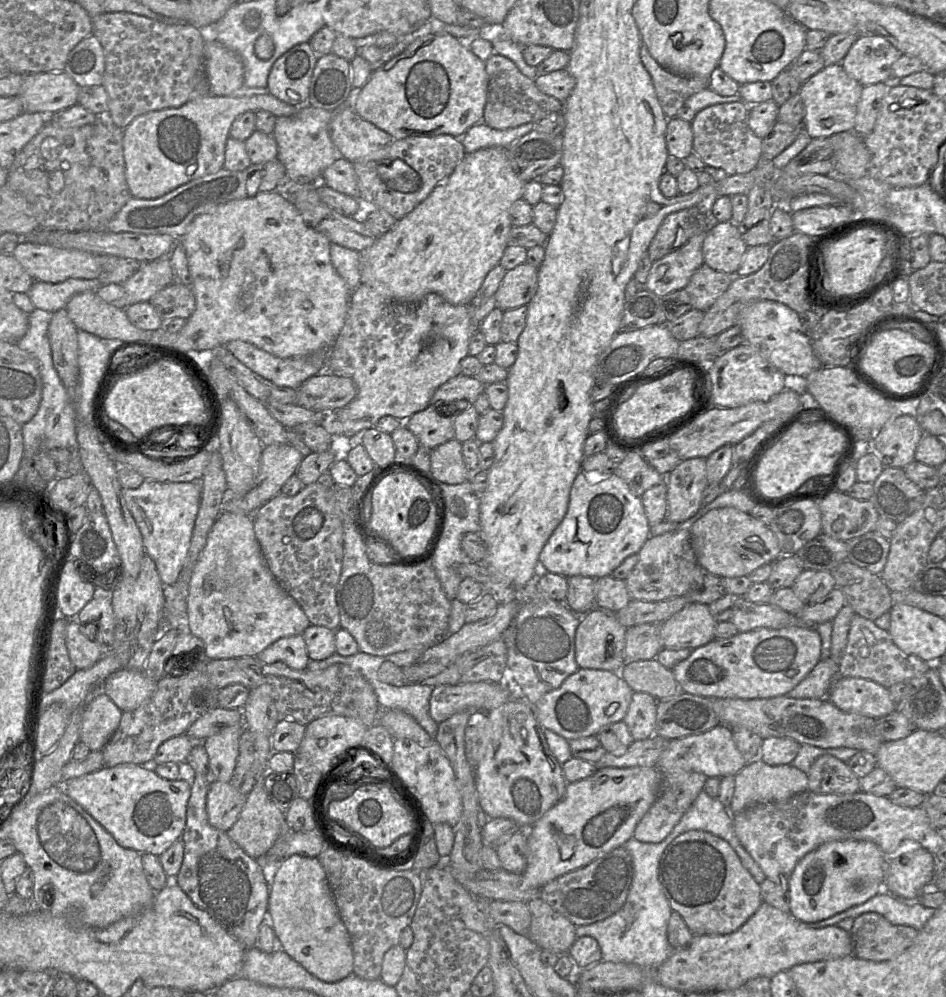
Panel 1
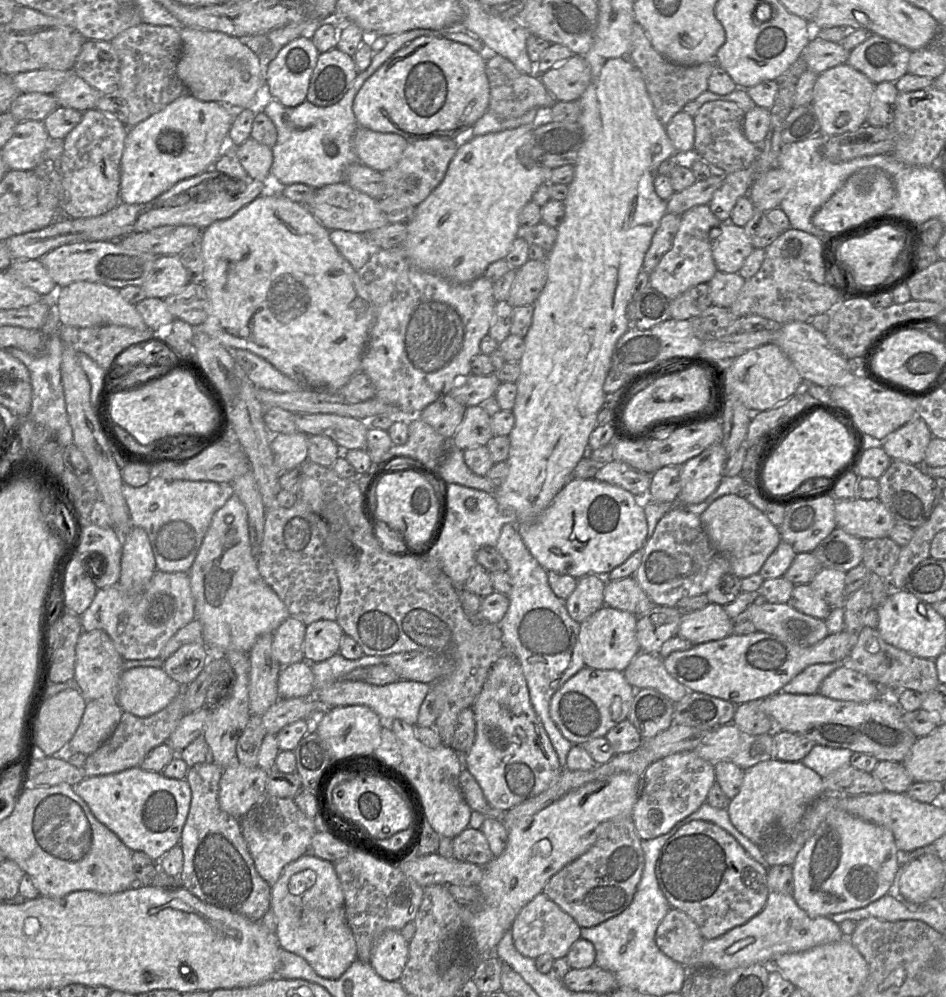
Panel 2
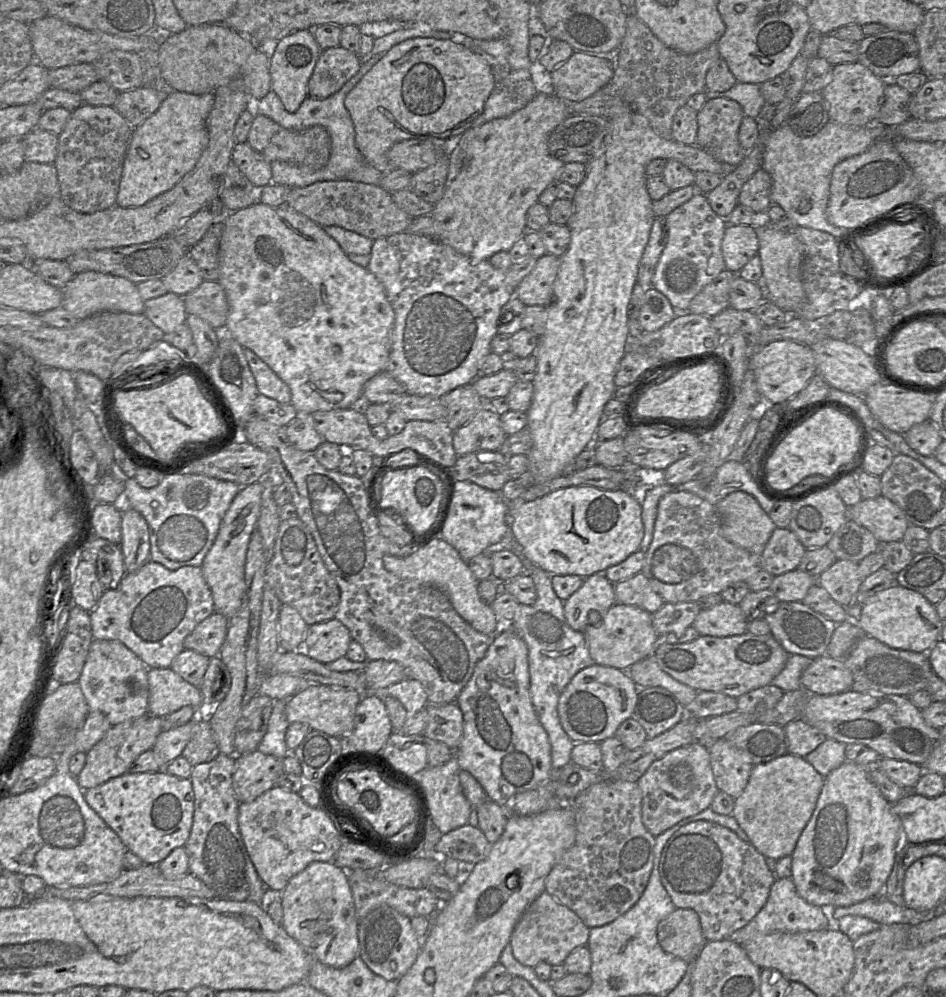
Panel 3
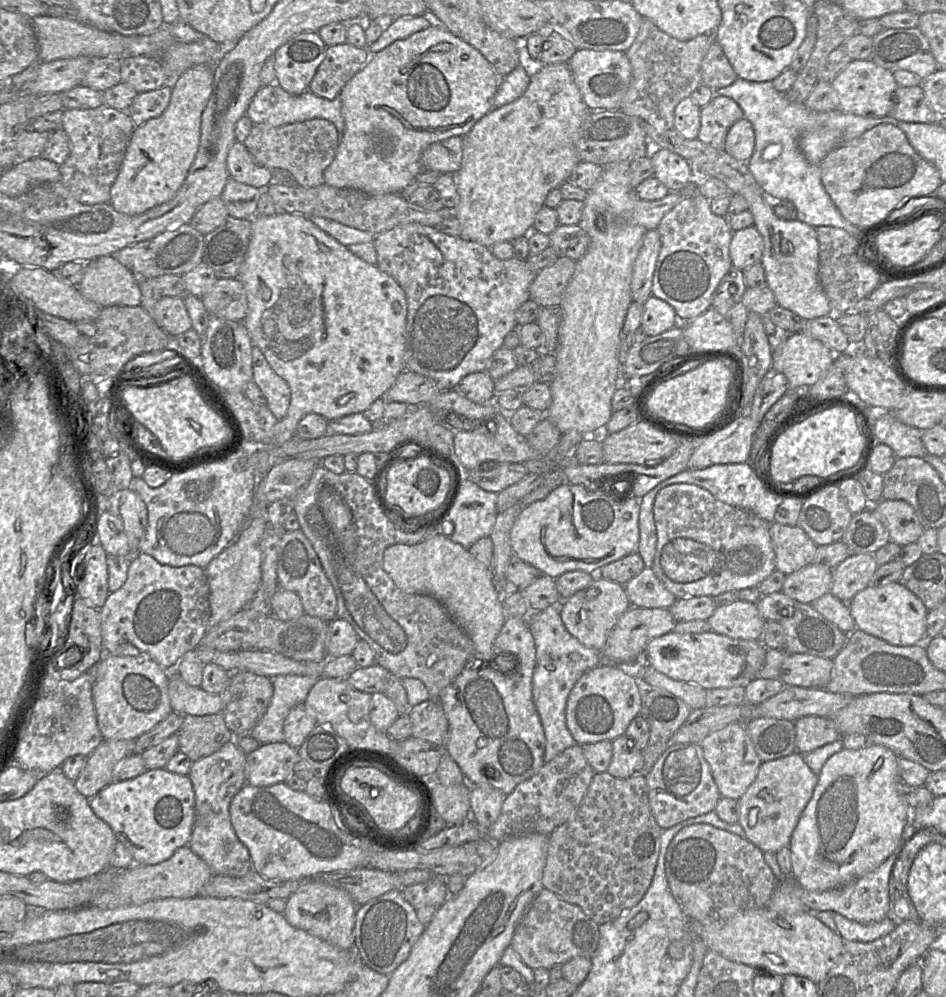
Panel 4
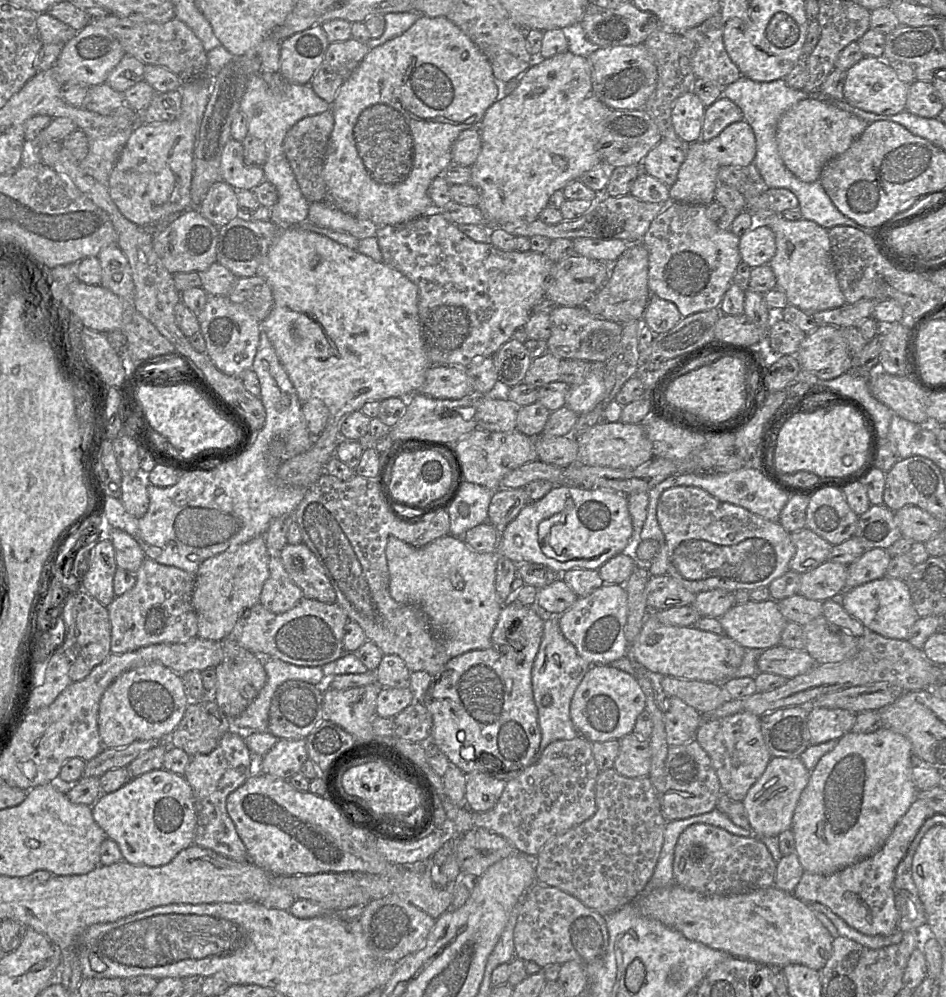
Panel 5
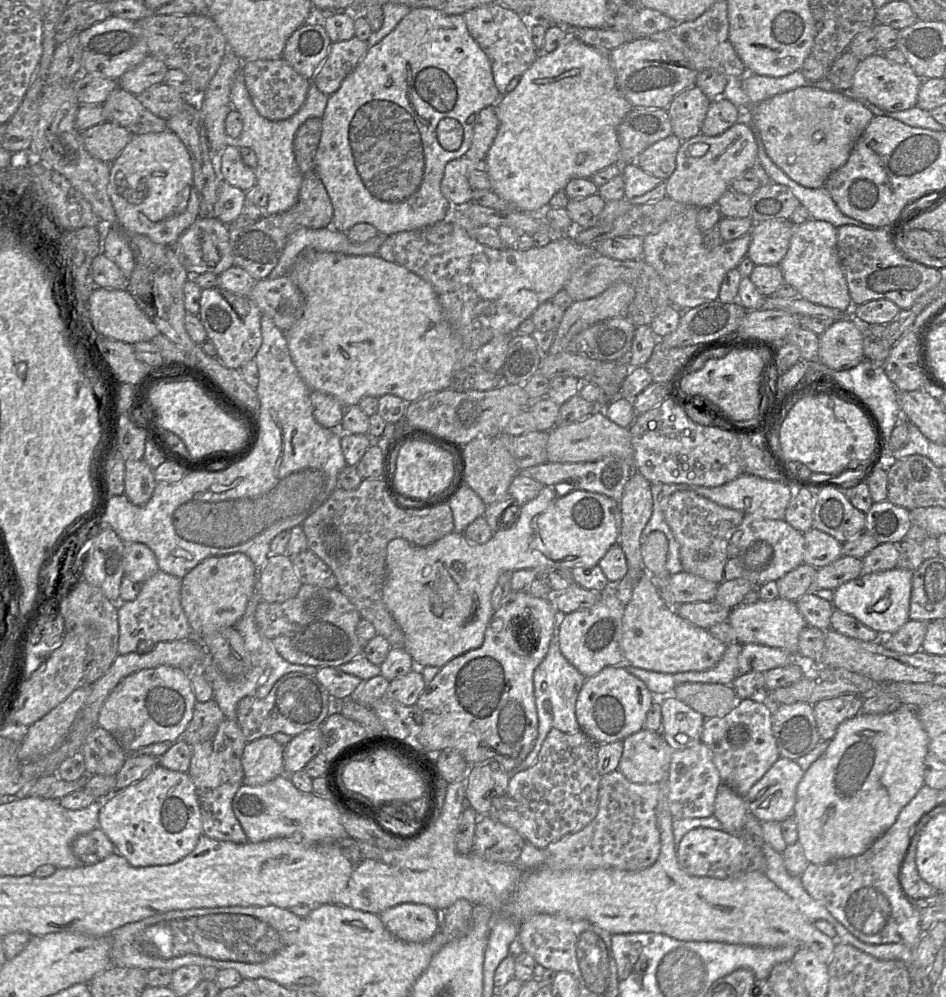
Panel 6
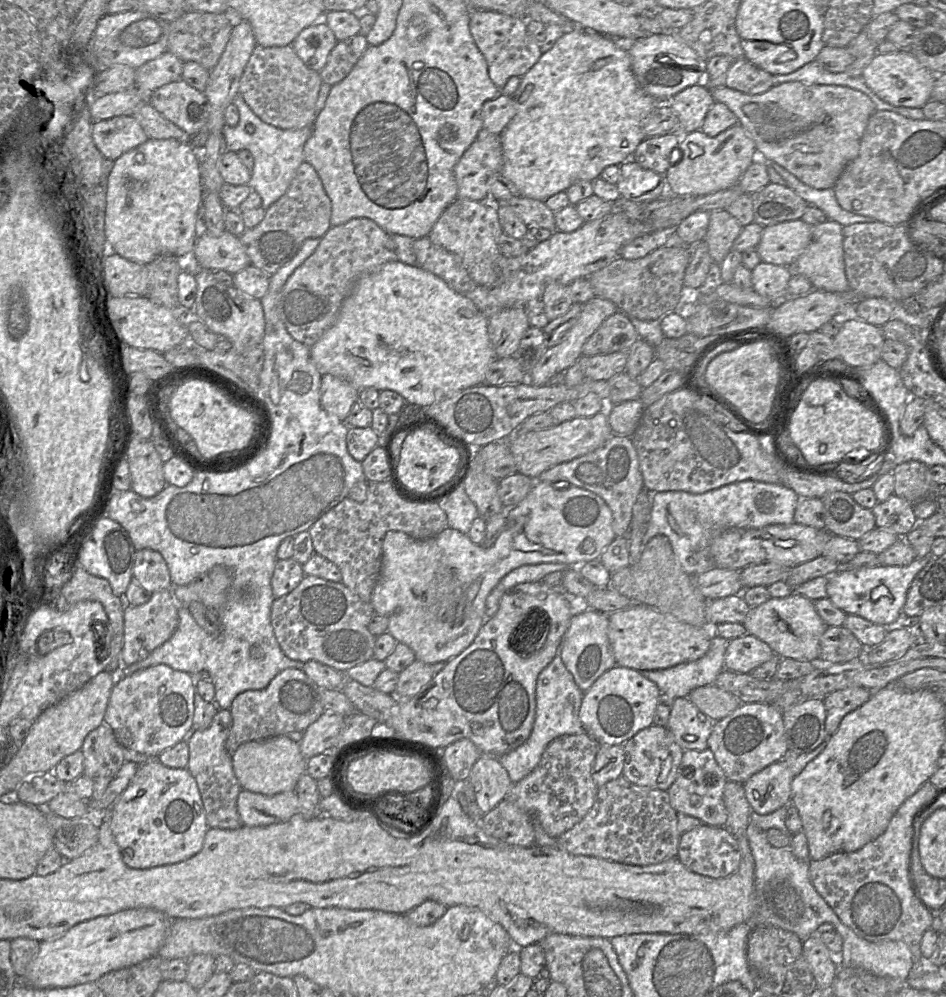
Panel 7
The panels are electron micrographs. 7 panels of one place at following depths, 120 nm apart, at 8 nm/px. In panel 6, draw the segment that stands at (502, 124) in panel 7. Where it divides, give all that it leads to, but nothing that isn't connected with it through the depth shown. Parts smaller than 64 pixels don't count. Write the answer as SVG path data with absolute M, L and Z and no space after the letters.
M494 106L485 107L480 111L474 127L472 145L465 156L474 162L484 162L499 128L499 120Z

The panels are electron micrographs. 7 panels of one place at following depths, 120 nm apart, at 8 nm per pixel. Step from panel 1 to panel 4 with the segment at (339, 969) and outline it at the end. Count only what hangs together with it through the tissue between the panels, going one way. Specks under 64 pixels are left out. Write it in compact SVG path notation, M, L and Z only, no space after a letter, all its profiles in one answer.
M309 880L302 884L288 899L284 916L293 927L341 949L350 949L355 944L354 926L357 905L343 889L325 880Z

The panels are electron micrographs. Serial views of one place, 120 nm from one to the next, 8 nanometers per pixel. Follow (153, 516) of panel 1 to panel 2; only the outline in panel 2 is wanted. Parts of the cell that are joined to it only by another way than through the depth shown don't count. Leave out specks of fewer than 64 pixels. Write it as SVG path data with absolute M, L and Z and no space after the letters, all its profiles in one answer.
M154 474L142 487L124 483L122 493L128 506L131 527L146 531L156 569L168 573L189 573L214 514L229 498L226 488L217 482L166 480L158 474Z

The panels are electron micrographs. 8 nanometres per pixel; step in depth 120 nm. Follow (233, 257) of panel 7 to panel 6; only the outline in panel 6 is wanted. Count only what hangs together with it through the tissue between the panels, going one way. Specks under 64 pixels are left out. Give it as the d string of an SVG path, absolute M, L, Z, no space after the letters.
M199 217L173 248L189 278L206 272L219 275L234 265L229 227L217 218Z

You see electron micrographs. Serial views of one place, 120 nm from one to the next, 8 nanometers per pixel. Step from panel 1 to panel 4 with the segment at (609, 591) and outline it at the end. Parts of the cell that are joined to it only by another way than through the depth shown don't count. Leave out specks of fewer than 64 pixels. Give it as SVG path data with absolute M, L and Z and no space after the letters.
M648 567L624 587L631 607L669 609L677 600Z

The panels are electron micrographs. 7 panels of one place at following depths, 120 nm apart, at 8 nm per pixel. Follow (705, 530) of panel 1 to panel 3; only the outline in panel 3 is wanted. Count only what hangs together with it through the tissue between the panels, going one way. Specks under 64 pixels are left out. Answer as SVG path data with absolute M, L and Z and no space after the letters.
M737 491L727 495L715 508L726 540L751 553L763 553L776 526L753 496Z

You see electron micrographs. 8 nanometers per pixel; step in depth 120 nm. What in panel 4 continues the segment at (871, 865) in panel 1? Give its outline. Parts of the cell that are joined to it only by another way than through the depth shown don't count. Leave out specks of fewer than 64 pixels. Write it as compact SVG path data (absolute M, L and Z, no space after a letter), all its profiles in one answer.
M871 744L860 749L843 748L833 754L817 775L813 794L790 839L791 876L808 891L827 891L845 886L876 869L897 848L911 808L897 791L898 756L889 748Z

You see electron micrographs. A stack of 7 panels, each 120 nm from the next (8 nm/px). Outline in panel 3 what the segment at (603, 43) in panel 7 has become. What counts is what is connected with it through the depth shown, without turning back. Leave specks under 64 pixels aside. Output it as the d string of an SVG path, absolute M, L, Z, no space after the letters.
M538 93L524 108L505 117L491 120L477 127L471 127L465 131L461 139L449 149L449 170L445 183L442 198L434 204L430 215L435 221L436 239L446 245L451 246L457 252L469 257L473 264L482 260L488 260L493 254L500 251L509 251L514 243L524 236L526 232L526 214L528 209L538 202L540 194L552 184L557 182L557 177L564 166L564 162L553 157L548 149L548 138L551 132L561 124L567 117L571 115L570 104L557 95L547 95Z

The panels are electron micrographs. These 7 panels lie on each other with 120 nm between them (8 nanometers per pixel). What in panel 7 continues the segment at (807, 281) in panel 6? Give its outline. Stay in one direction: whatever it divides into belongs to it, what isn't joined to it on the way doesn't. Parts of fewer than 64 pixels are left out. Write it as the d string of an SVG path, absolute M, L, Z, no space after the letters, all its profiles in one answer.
M832 220L813 226L809 245L794 265L789 267L794 273L807 277L814 289L827 292L845 292L850 289L845 274L842 229L840 223Z

